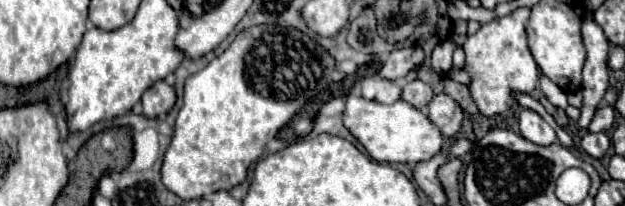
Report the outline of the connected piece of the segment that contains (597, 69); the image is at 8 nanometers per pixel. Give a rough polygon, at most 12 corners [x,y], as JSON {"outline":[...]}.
{"outline":[[585,20],[587,60],[583,108],[577,124],[588,128],[609,86],[609,40]]}

